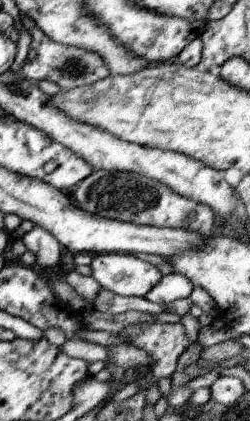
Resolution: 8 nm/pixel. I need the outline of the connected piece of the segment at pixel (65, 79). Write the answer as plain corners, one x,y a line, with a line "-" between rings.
33,29
33,31
27,31
27,33
31,35
31,43
29,43
29,53
27,53
25,63
21,65
19,73
23,77
27,77
31,83
47,79
47,81
57,83
61,89
77,89
77,87
93,85
93,83
111,75
109,69
105,67
105,61
97,53
55,43
41,29

